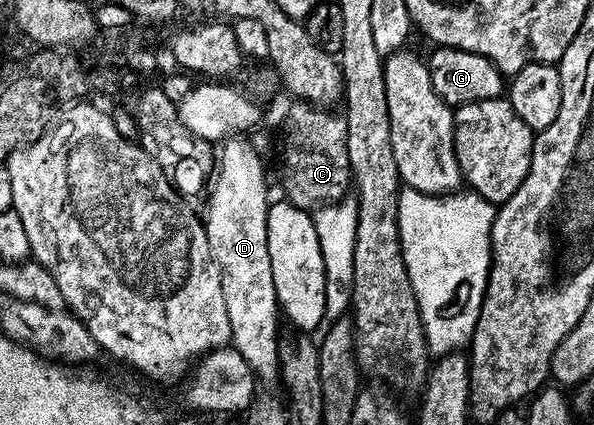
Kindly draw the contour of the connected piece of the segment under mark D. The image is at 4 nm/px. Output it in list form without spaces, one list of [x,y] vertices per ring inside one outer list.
[[[230,137],[221,144],[220,150],[216,155],[216,174],[213,176],[212,182],[208,187],[208,195],[210,191],[210,204],[206,207],[206,215],[204,214],[204,226],[206,228],[206,236],[208,237],[208,245],[212,249],[212,257],[216,261],[216,265],[220,269],[220,277],[222,278],[222,288],[224,289],[224,305],[228,305],[228,325],[230,326],[230,343],[234,350],[240,353],[240,357],[244,357],[246,364],[250,366],[251,371],[259,380],[270,379],[279,374],[278,370],[278,345],[280,342],[280,334],[278,335],[278,319],[280,323],[280,308],[278,306],[278,298],[276,297],[276,289],[272,281],[272,261],[268,257],[268,229],[266,228],[266,213],[268,210],[268,198],[266,199],[266,175],[262,172],[262,167],[257,163],[255,152],[252,150],[249,142],[241,143],[238,137]]]

